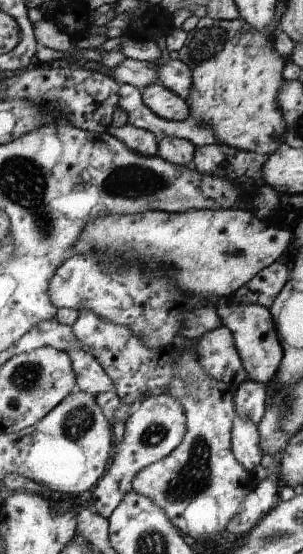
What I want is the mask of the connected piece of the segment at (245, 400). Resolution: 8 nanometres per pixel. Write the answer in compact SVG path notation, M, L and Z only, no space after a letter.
M246 378L237 385L236 393L233 394L233 402L236 402L237 414L247 416L249 422L258 423L265 410L266 384L253 382Z

